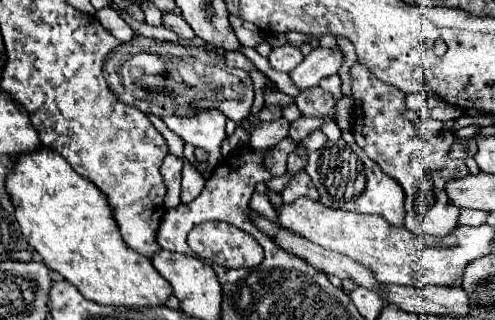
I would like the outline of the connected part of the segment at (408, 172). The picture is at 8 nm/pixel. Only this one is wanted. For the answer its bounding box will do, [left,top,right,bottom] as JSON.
[351,63,469,237]

